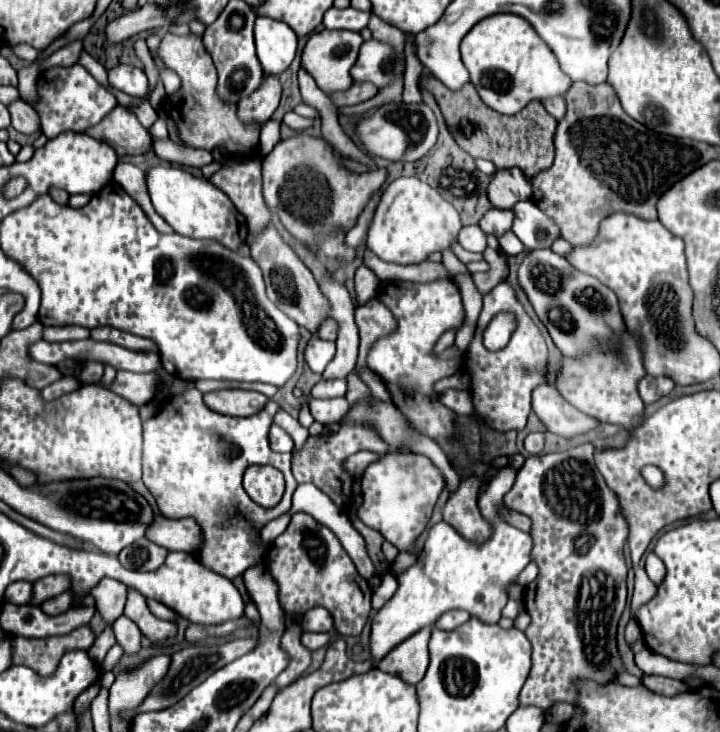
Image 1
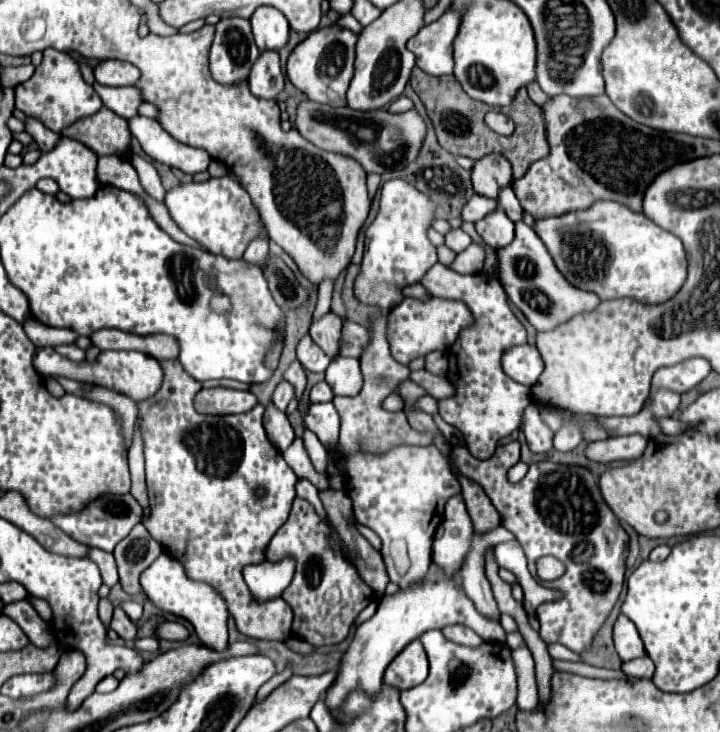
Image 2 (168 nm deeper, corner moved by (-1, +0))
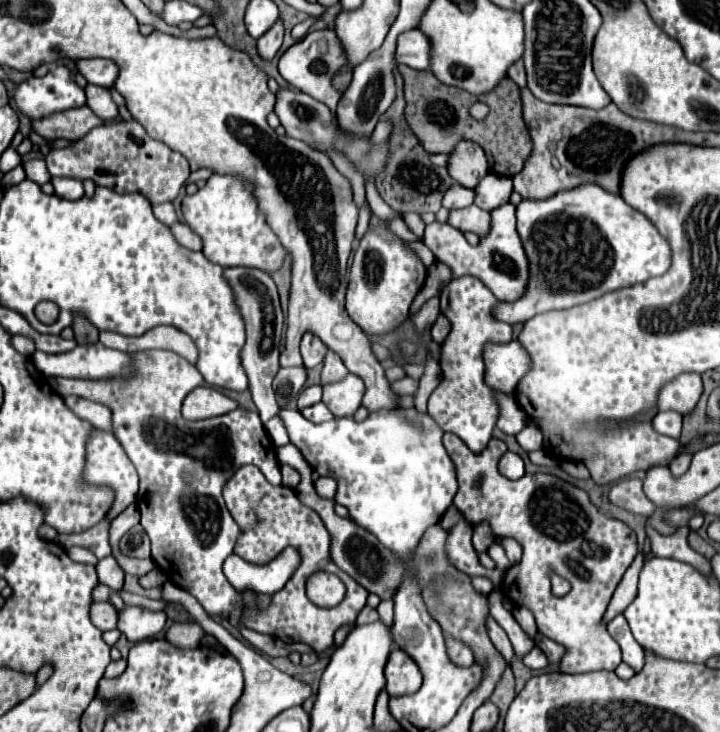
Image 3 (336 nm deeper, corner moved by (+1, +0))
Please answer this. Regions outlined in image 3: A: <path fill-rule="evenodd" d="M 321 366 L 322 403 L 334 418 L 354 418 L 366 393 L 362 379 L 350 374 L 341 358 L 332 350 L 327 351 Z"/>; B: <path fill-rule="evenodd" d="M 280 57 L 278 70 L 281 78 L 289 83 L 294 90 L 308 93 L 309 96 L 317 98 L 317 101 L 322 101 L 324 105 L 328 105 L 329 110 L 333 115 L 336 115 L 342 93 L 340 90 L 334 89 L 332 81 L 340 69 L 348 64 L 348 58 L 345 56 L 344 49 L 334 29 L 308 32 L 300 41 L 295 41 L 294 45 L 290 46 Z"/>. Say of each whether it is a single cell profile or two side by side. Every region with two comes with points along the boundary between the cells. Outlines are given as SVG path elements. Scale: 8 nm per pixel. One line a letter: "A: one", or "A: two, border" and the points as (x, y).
A: two, border (349, 374), (337, 382), (331, 382), (321, 387)
B: one

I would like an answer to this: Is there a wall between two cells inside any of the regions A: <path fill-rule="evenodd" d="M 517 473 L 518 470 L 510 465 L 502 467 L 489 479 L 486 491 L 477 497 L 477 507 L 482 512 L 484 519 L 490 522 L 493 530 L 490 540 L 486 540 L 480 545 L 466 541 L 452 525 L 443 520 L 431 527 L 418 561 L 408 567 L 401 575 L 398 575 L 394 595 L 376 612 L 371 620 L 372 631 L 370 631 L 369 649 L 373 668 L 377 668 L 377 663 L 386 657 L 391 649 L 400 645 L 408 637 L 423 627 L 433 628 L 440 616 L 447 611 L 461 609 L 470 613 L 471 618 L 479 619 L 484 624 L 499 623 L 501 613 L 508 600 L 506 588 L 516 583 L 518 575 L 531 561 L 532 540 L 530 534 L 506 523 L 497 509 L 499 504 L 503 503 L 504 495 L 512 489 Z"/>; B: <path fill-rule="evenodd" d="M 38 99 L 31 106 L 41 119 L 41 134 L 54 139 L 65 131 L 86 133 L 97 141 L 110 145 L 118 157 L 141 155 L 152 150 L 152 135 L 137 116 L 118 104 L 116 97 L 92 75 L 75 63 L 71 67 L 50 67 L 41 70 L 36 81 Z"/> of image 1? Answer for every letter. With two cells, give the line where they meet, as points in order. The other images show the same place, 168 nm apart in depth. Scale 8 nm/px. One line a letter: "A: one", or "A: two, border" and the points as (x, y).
A: one
B: two, border (119, 104), (96, 124), (82, 132)

